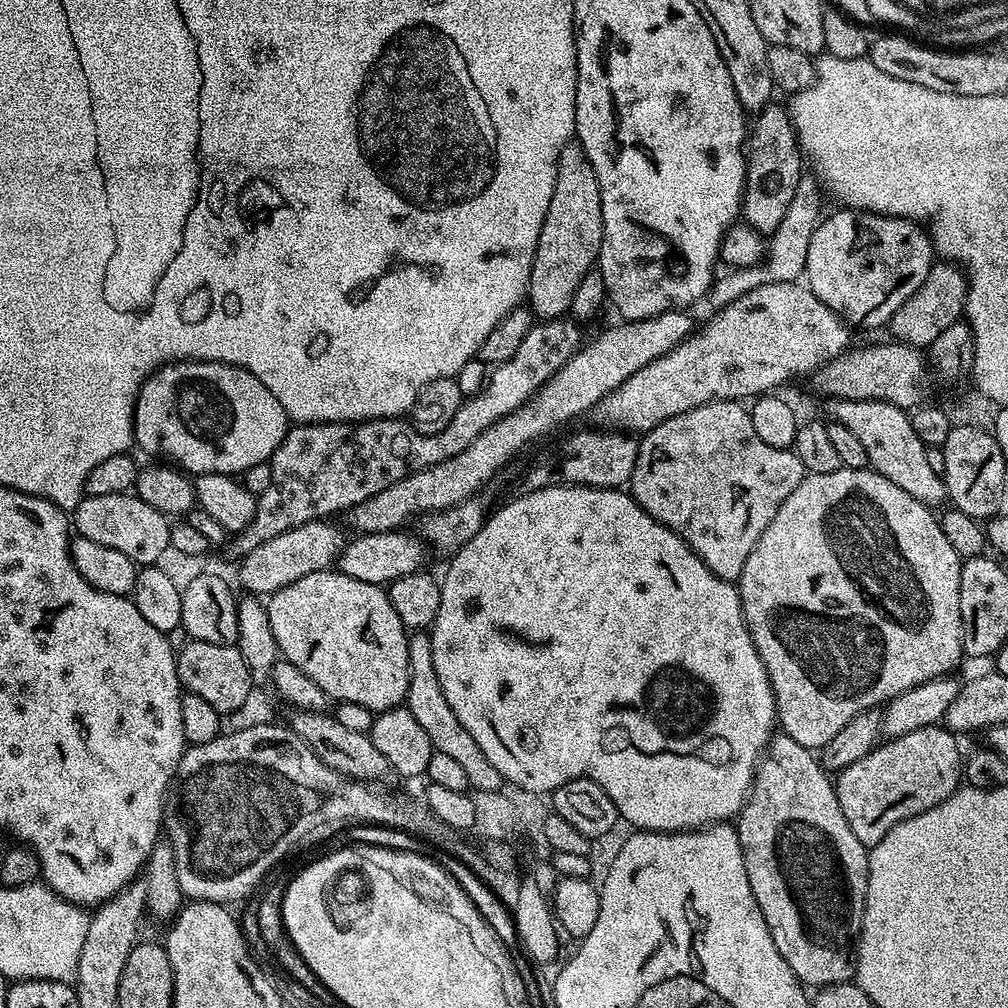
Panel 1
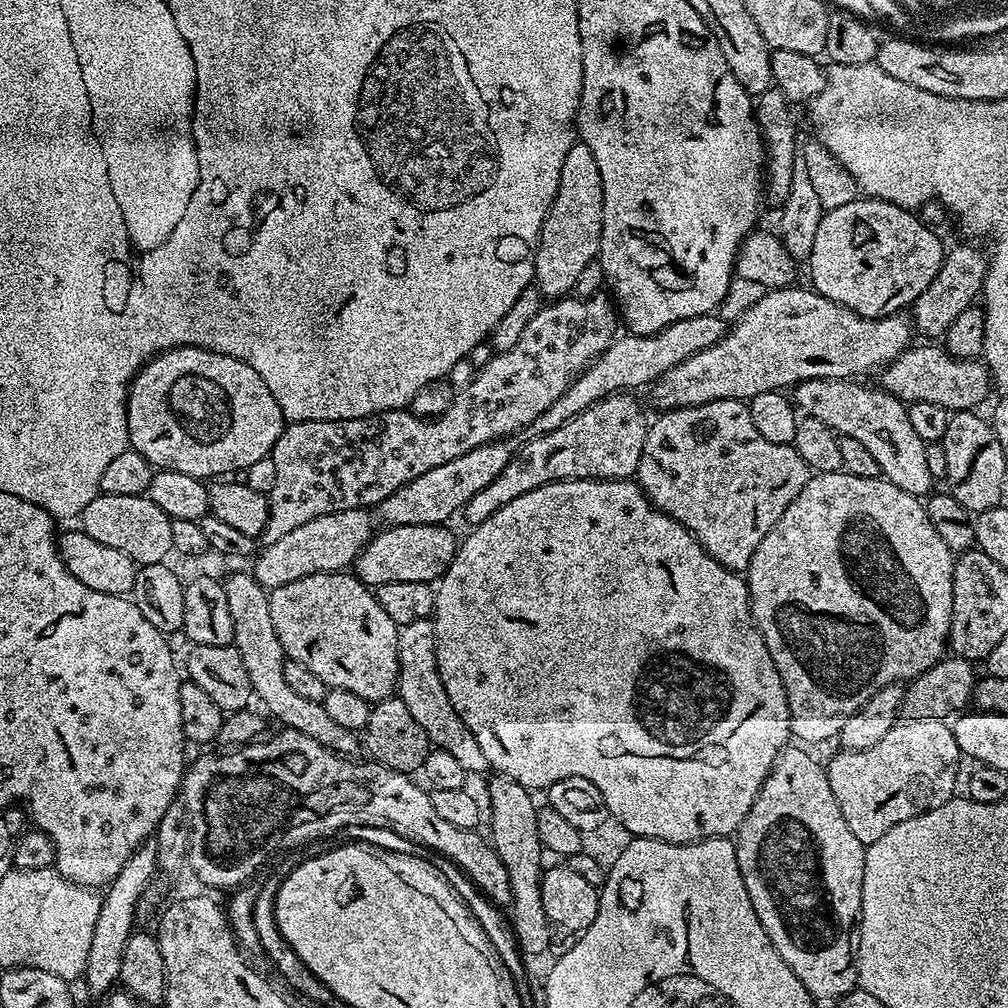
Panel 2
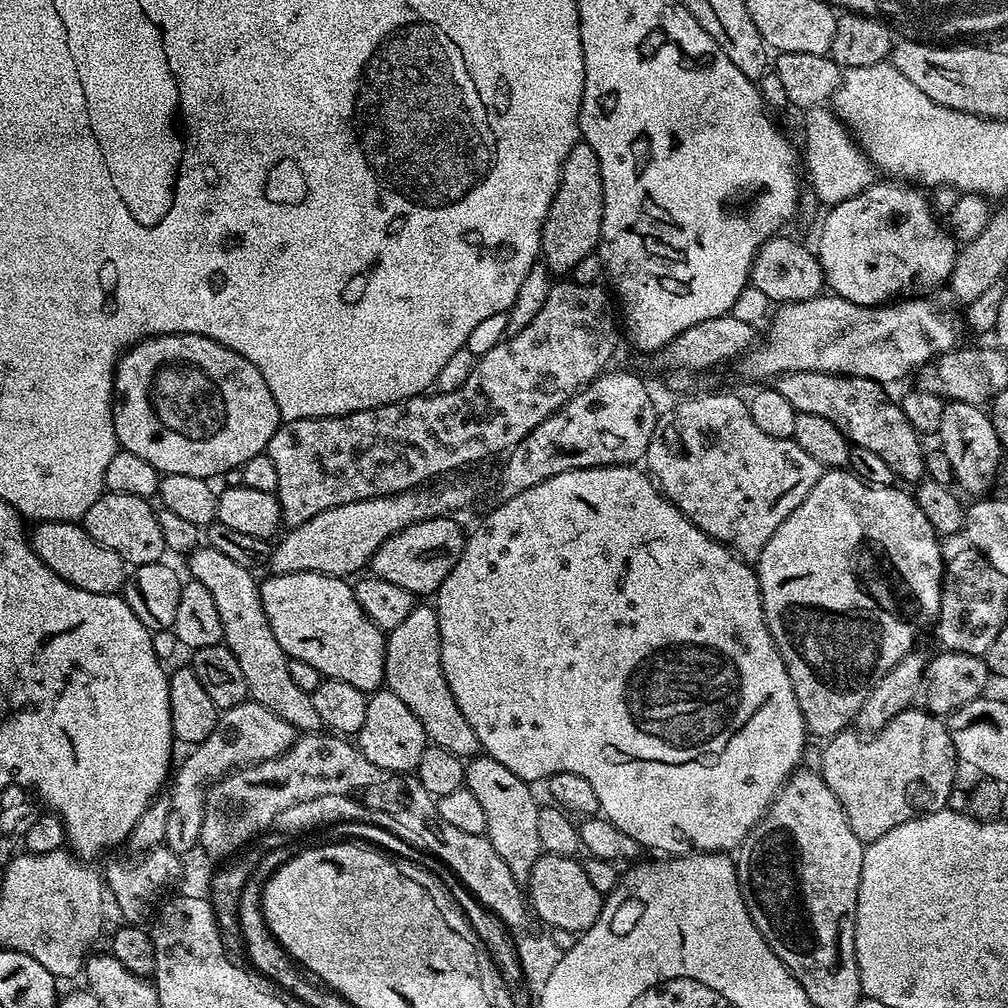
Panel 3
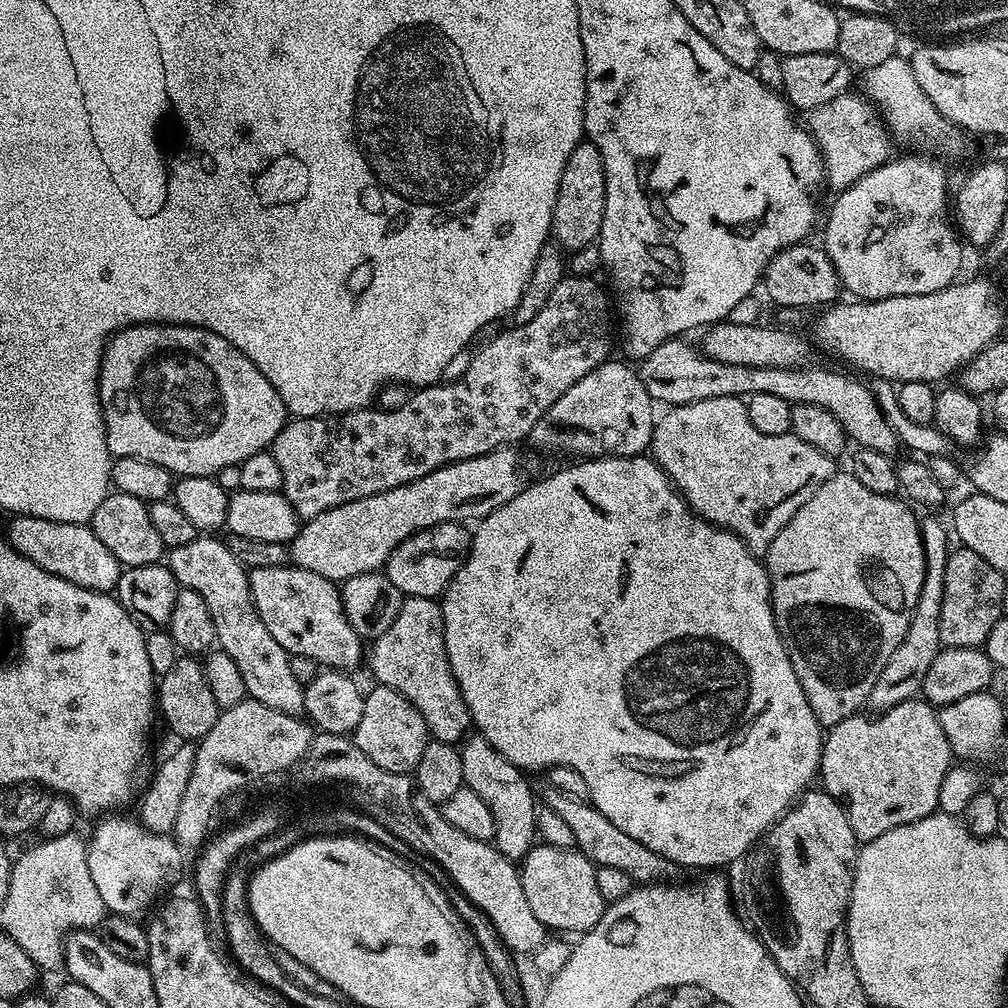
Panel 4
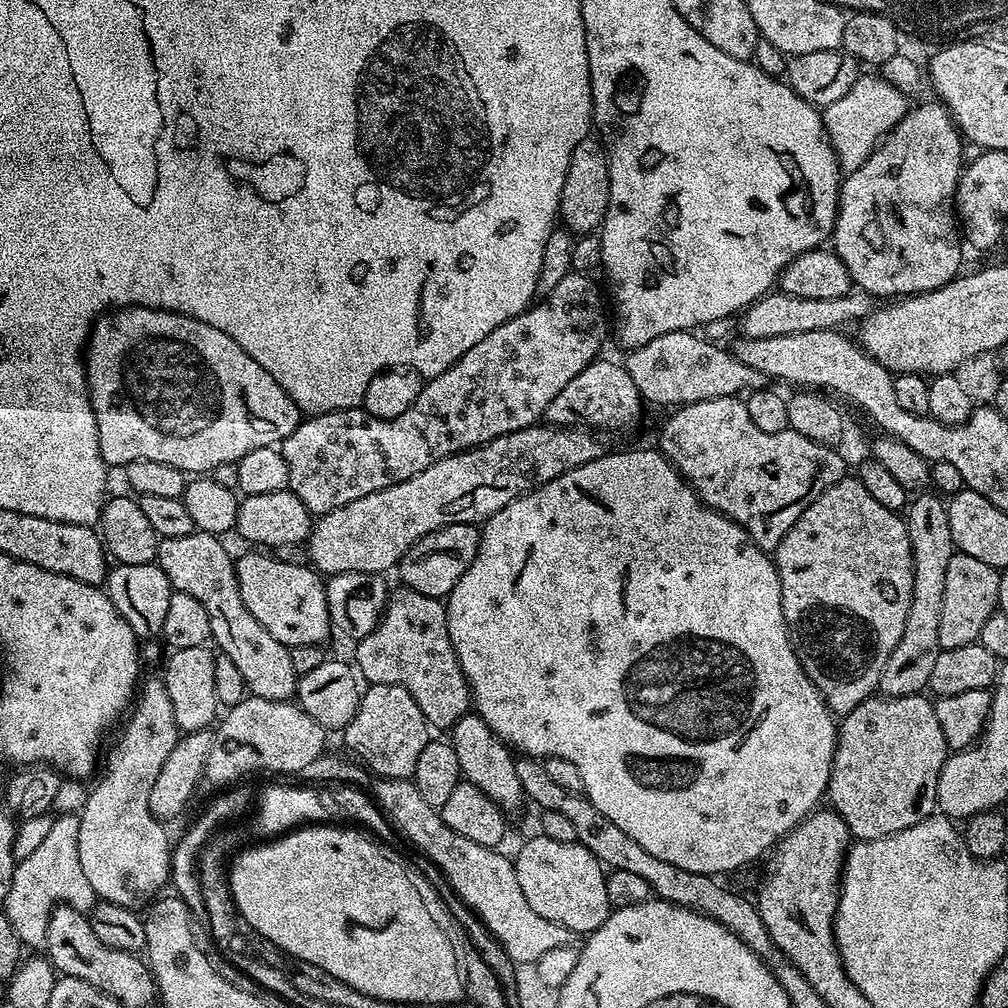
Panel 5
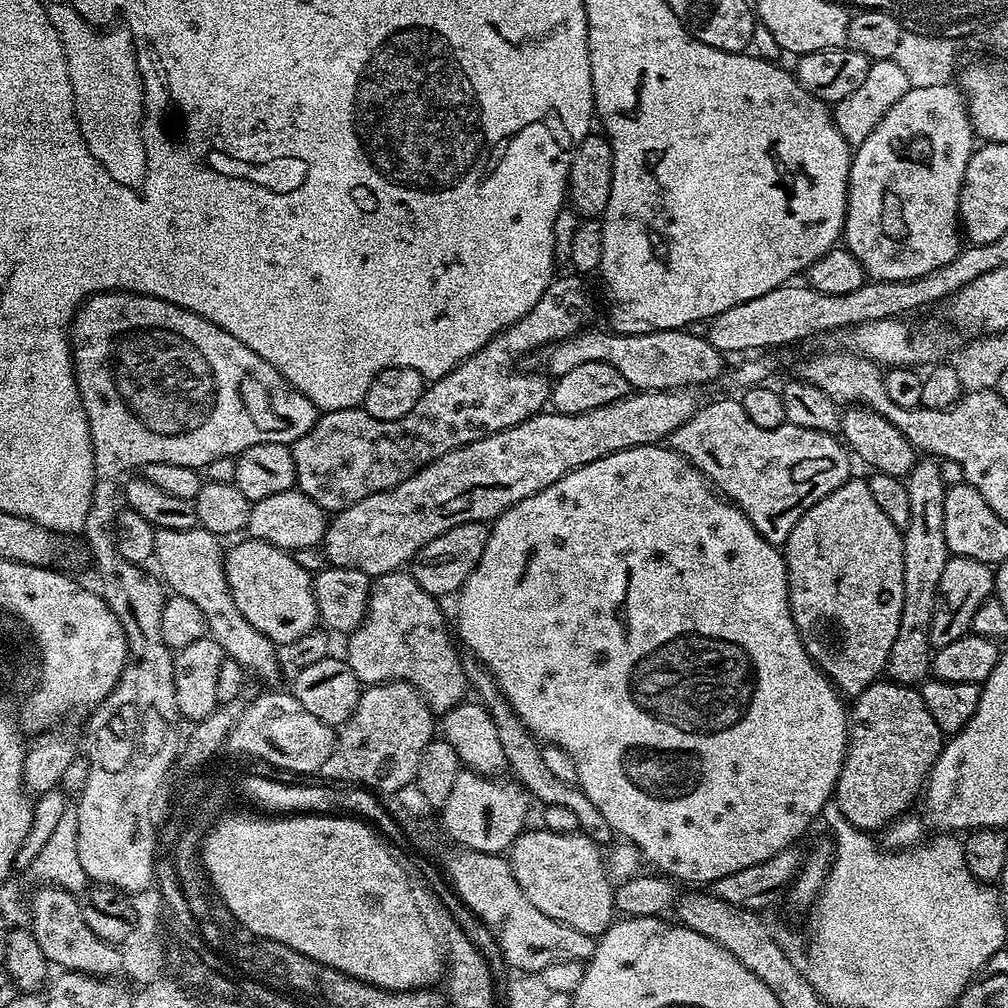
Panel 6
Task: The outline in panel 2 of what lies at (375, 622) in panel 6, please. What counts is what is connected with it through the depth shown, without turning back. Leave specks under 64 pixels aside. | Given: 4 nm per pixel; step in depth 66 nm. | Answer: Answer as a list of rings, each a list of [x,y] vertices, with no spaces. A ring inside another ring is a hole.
[[[431,619],[410,622],[400,628],[398,638],[398,666],[400,673],[396,679],[396,692],[402,702],[406,702],[406,710],[426,730],[426,738],[432,748],[446,750],[462,765],[462,770],[469,774],[489,771],[488,763],[478,750],[478,741],[470,734],[466,722],[458,718],[454,706],[450,706],[450,698],[446,698],[446,686],[442,686],[442,678],[438,674],[438,658],[436,657],[436,626]]]

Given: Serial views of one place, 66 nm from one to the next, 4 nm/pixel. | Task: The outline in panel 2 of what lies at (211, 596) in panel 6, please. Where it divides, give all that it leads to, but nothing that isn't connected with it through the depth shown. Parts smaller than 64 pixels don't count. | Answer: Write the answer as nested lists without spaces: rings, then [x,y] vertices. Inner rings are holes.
[[[247,571],[234,573],[228,581],[225,579],[222,585],[226,594],[226,603],[230,606],[230,622],[234,624],[232,644],[238,650],[238,654],[242,654],[242,663],[246,665],[246,675],[250,678],[253,697],[258,701],[258,704],[260,700],[261,706],[259,705],[259,707],[269,717],[272,715],[277,720],[277,725],[298,730],[298,734],[306,734],[306,738],[314,738],[314,742],[329,748],[331,752],[338,753],[339,756],[345,758],[355,757],[357,755],[355,752],[361,751],[362,748],[361,737],[355,732],[336,725],[327,716],[323,703],[310,702],[310,698],[302,698],[302,694],[294,694],[294,690],[286,683],[286,674],[284,673],[286,657],[282,650],[282,642],[278,642],[278,634],[274,630],[274,621],[270,618],[270,602],[265,588]]]

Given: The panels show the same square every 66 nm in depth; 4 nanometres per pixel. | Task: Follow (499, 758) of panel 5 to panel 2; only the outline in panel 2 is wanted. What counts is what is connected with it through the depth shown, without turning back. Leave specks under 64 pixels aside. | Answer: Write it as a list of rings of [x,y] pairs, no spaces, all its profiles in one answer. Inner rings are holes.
[[[499,774],[491,778],[493,780],[488,784],[488,804],[486,800],[487,811],[488,808],[492,811],[490,843],[496,849],[498,858],[502,858],[502,866],[506,866],[506,874],[510,874],[512,935],[516,937],[516,942],[524,956],[538,954],[539,951],[550,948],[553,932],[546,918],[546,910],[542,910],[540,878],[542,869],[545,867],[546,852],[540,847],[538,838],[538,818],[536,817],[538,804],[532,801],[533,793],[523,788],[518,782]]]

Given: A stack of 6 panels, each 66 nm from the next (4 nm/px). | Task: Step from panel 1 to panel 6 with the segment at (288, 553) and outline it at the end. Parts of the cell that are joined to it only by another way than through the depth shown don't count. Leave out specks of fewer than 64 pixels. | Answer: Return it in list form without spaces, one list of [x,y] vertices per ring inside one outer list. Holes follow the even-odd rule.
[[[675,388],[669,392],[633,391],[621,400],[582,414],[545,410],[528,417],[518,426],[482,438],[478,442],[470,442],[458,450],[450,450],[442,454],[442,458],[430,462],[425,468],[406,478],[406,482],[402,482],[397,488],[370,494],[370,498],[362,498],[362,502],[354,502],[354,506],[335,513],[322,541],[329,565],[333,568],[362,570],[370,578],[401,571],[416,557],[418,550],[422,550],[422,546],[446,534],[446,530],[454,526],[469,524],[475,520],[491,522],[510,506],[522,502],[522,498],[538,494],[538,490],[546,490],[546,486],[558,482],[558,478],[562,478],[567,472],[578,470],[598,458],[621,452],[623,448],[667,441],[672,432],[678,430],[678,426],[685,424],[696,413],[696,395],[695,391],[687,388]]]

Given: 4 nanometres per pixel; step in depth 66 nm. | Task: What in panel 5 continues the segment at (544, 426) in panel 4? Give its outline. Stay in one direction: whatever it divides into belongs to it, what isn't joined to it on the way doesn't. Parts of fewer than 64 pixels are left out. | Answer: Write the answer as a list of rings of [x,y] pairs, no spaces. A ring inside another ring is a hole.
[[[597,358],[582,374],[570,378],[568,385],[550,402],[546,420],[552,426],[587,426],[596,428],[632,428],[640,420],[642,401],[638,386],[630,379],[623,363]]]

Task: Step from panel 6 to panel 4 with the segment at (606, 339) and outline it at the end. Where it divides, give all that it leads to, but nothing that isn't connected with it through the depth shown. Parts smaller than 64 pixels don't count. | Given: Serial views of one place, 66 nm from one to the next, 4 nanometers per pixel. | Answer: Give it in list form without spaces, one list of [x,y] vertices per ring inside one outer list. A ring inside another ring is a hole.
[[[677,338],[662,342],[654,354],[650,354],[646,359],[639,361],[638,371],[646,390],[652,396],[653,401],[664,403],[664,406],[675,406],[677,404],[689,404],[690,402],[702,402],[706,398],[730,398],[739,396],[747,398],[754,394],[774,394],[777,398],[782,398],[787,404],[813,404],[822,406],[842,422],[846,430],[849,441],[853,445],[870,450],[878,450],[882,454],[892,456],[895,448],[901,447],[900,440],[896,437],[896,431],[886,422],[878,402],[874,398],[871,387],[866,383],[862,384],[858,380],[851,380],[848,376],[842,376],[838,372],[826,368],[759,368],[758,366],[730,366],[730,362],[718,362],[705,356],[699,347],[687,344],[687,339]]]

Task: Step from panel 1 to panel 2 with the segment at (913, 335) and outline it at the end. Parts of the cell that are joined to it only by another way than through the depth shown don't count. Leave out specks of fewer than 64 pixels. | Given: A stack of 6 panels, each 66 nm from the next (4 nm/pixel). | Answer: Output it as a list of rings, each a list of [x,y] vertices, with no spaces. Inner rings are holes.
[[[964,243],[968,244],[960,244],[957,248],[949,247],[945,251],[942,266],[938,270],[938,274],[934,274],[934,282],[930,282],[930,286],[926,286],[926,290],[922,290],[922,294],[918,294],[918,298],[910,306],[911,323],[914,325],[915,331],[919,335],[921,332],[924,338],[943,337],[947,333],[948,327],[954,322],[954,318],[958,318],[958,314],[962,314],[962,310],[973,307],[984,291],[989,257],[983,256],[972,245],[975,243]]]

